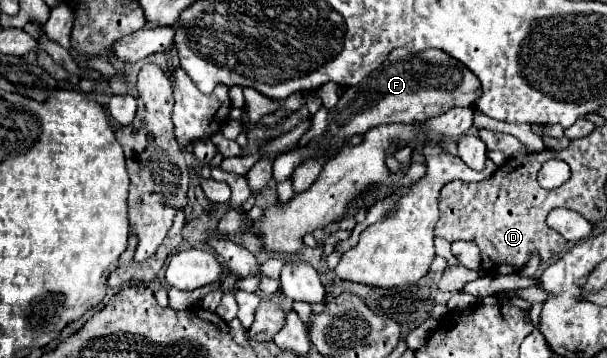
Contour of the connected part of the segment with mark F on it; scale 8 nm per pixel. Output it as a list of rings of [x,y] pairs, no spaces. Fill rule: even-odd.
[[[394,49],[386,61],[372,71],[362,83],[348,87],[328,113],[328,131],[332,145],[326,153],[334,153],[344,145],[344,139],[354,133],[366,133],[374,125],[382,123],[412,123],[426,121],[446,113],[450,107],[474,107],[482,95],[482,85],[474,73],[458,59],[446,55],[440,49],[426,49],[410,53],[406,49]]]

